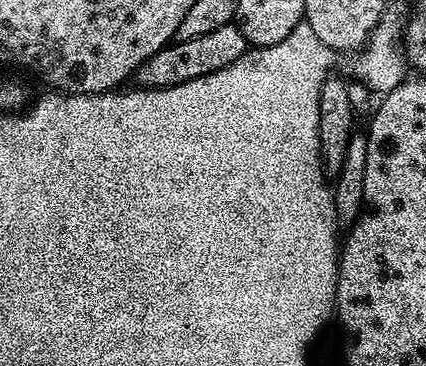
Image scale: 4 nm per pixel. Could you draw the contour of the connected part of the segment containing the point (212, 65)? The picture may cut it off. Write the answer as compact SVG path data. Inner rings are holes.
M237 23L220 26L220 30L211 30L200 38L174 40L167 44L135 70L132 80L135 85L144 88L180 86L180 82L192 82L192 78L204 78L204 74L212 74L216 70L232 66L232 62L236 62L236 58L240 58L247 51L246 39Z

